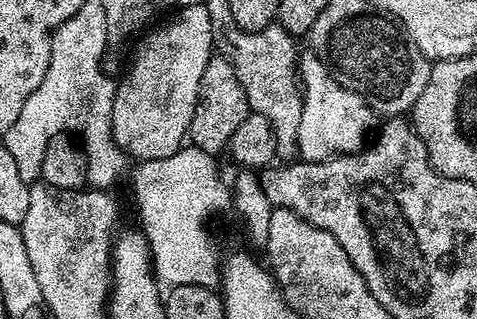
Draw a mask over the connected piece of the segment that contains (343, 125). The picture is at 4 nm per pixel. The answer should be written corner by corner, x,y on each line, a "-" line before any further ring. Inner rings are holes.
306,53
300,56
299,86
302,93
297,146
304,162
332,161
336,155
348,155
366,146
374,130
375,112
369,108
363,96
339,85
339,81
318,55

